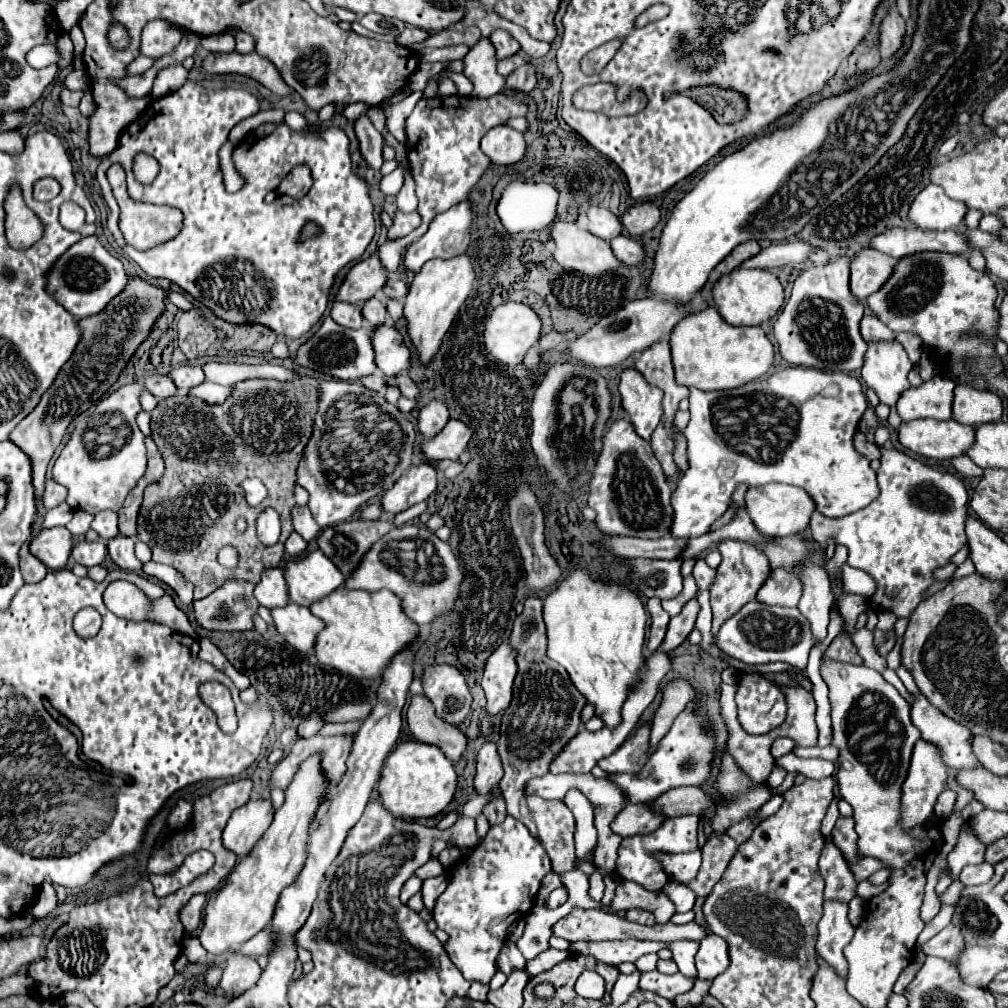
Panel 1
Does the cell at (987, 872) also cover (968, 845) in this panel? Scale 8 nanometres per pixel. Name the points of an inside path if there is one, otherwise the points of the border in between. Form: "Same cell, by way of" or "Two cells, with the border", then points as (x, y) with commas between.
Two cells, with the border (958, 881), (962, 869), (965, 866), (982, 864), (985, 861)

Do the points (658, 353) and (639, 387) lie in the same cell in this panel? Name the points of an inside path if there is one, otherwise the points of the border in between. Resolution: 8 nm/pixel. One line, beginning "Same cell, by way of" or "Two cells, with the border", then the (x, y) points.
Two cells, with the border (635, 368), (645, 377), (649, 384), (660, 388), (664, 392), (662, 401), (664, 416), (662, 421)

